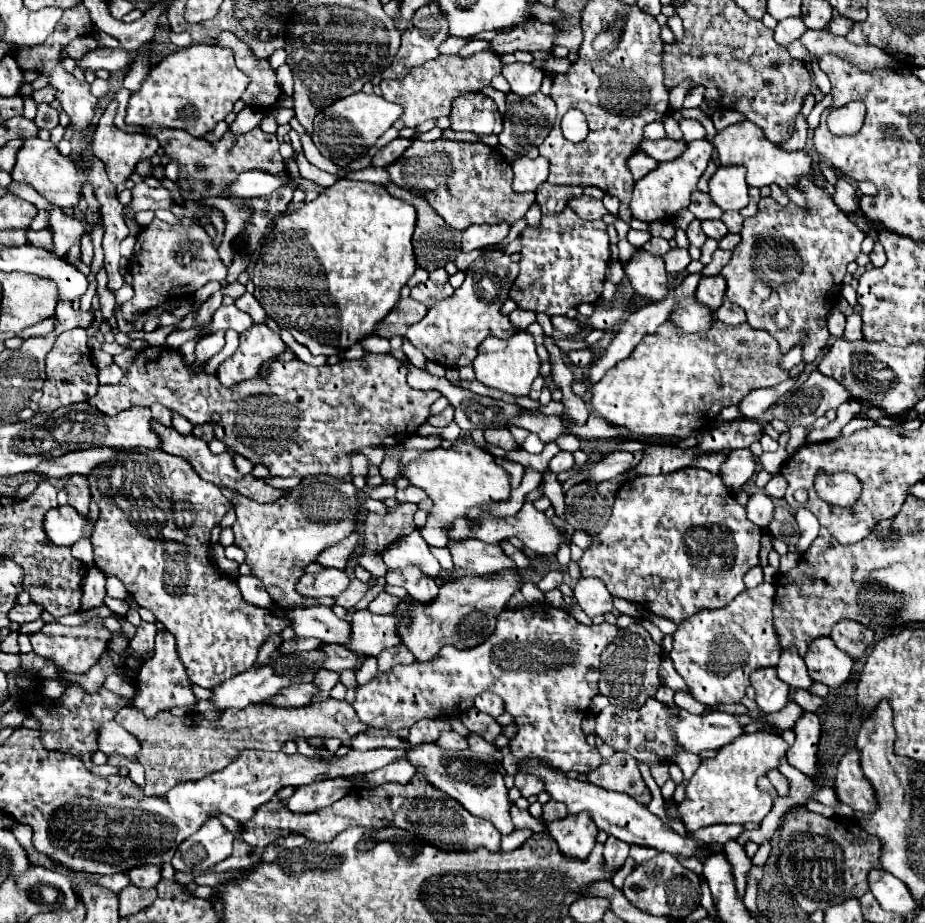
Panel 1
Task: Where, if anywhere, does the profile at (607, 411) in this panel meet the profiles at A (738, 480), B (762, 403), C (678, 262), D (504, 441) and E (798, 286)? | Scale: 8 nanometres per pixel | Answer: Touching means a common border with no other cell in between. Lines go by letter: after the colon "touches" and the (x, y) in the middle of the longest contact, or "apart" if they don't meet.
A: apart
B: touches (762, 387)
C: apart
D: apart
E: touches (769, 334)

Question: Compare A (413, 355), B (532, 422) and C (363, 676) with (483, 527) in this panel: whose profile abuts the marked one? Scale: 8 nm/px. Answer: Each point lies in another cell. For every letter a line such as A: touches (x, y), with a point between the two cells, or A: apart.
A: apart
B: apart
C: apart

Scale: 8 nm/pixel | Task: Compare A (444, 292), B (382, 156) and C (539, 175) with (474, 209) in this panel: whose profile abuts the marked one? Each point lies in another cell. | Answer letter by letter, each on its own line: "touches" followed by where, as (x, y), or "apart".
A: apart
B: touches (399, 157)
C: touches (512, 182)

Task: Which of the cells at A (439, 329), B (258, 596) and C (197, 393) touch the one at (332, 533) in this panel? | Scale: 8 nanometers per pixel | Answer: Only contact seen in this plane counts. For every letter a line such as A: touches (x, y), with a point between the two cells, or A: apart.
A: apart
B: touches (263, 586)
C: touches (313, 475)

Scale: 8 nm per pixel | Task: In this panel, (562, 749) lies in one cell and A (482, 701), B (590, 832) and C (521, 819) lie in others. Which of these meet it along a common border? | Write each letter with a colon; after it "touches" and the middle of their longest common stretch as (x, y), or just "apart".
A: touches (491, 692)
B: apart
C: apart

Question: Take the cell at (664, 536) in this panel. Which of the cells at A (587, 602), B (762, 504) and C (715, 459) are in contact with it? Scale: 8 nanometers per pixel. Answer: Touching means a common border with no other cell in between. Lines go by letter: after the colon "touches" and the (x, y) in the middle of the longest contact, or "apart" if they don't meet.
A: touches (600, 581)
B: touches (751, 520)
C: touches (706, 469)

